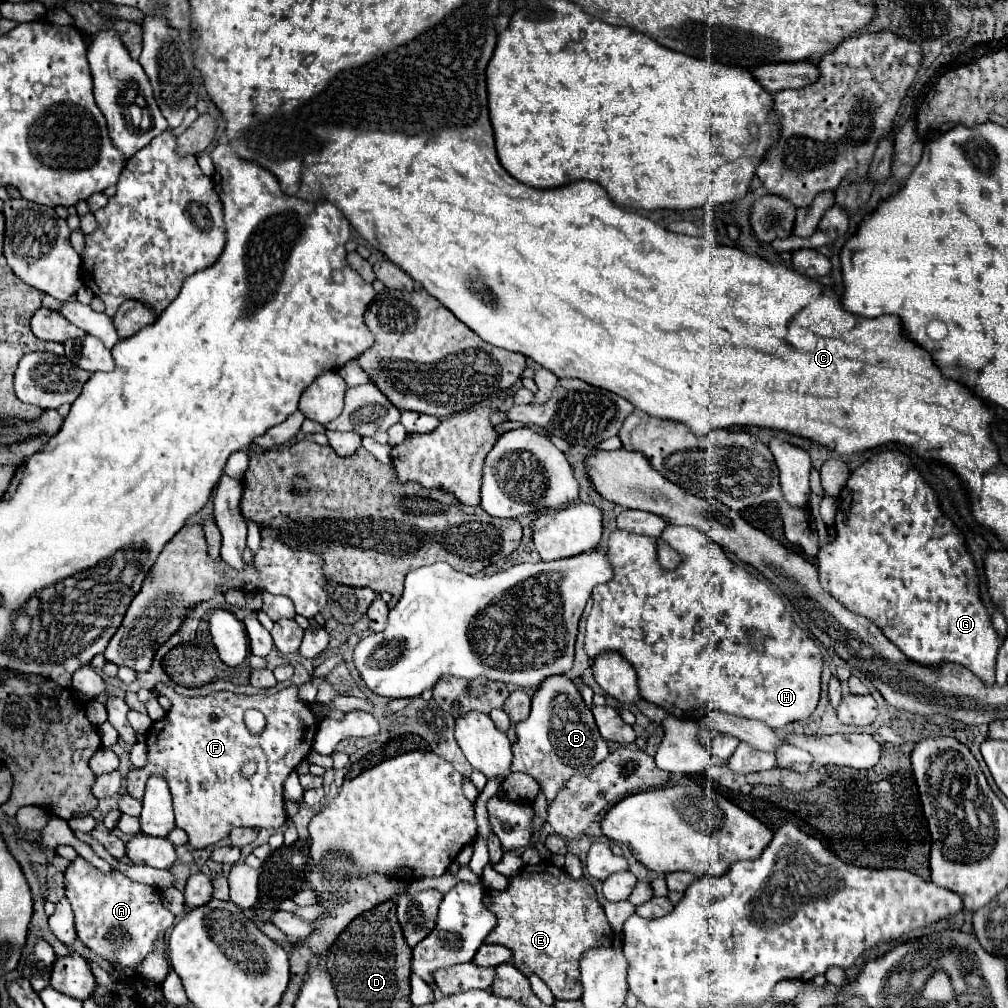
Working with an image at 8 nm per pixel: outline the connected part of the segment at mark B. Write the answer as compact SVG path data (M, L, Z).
M552 676L540 684L532 696L530 716L516 724L516 736L518 740L512 744L512 771L532 776L548 802L554 802L568 778L588 774L590 768L608 756L608 744L600 736L590 708L584 704L574 682L566 676Z

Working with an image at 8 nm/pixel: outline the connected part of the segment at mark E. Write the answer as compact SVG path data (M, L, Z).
M540 862L536 866L524 866L510 878L506 890L486 890L484 904L498 916L498 926L488 934L486 942L510 948L514 966L526 976L538 974L556 1000L578 1000L582 994L582 954L600 946L602 936L614 936L588 880L574 880L564 868L552 862Z

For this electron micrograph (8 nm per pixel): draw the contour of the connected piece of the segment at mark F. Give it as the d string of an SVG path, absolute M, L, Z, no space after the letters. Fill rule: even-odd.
M158 684L158 686L156 686L156 692L158 692L158 694L164 694L164 696L172 702L172 708L170 708L168 716L164 716L162 720L158 720L158 722L154 722L154 724L150 726L150 730L148 730L148 734L146 734L148 764L146 764L146 768L132 768L132 770L130 770L130 774L126 776L126 780L128 780L128 794L140 800L140 798L142 798L142 788L144 788L148 776L162 776L162 778L168 782L170 792L172 792L174 814L176 814L176 826L182 828L182 830L188 834L188 842L190 842L192 848L206 848L206 846L210 846L210 844L214 844L214 842L226 838L226 836L230 834L230 830L236 828L236 826L254 828L254 830L262 830L262 828L274 828L274 830L278 830L278 828L282 828L284 822L286 822L286 818L288 818L288 816L286 816L286 810L284 810L282 784L284 784L284 780L290 776L290 772L296 770L296 766L298 766L302 760L306 760L306 756L310 754L312 744L314 744L314 734L316 734L316 730L318 730L318 718L314 716L310 704L306 704L306 702L300 700L300 696L298 696L298 686L288 686L288 688L284 688L284 690L276 692L276 694L270 694L270 696L262 696L262 694L246 696L246 694L234 694L234 692L224 692L224 690L212 692L212 694L208 694L208 696L182 696L182 694L174 692L172 688L168 688L168 686L164 686L164 684ZM250 708L260 710L260 712L266 716L266 726L264 726L264 730L262 730L260 734L252 734L252 732L246 728L244 714L246 714L246 710L250 710ZM246 762L254 762L254 764L256 764L256 772L254 772L252 776L244 776L244 774L242 774L242 766L244 766Z

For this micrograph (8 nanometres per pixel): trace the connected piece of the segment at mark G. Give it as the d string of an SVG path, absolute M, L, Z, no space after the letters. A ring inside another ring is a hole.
M880 452L876 456L872 456L870 460L866 460L862 466L858 466L850 480L846 482L846 488L842 490L842 494L838 496L838 514L836 514L836 540L830 542L828 546L822 546L818 552L818 574L820 574L820 584L822 588L832 594L840 604L844 604L848 610L852 610L854 614L866 616L870 618L884 634L886 638L890 638L910 660L926 664L926 666L936 666L940 662L956 662L962 666L968 666L980 680L984 680L986 684L994 684L994 664L996 664L996 652L1000 648L1000 644L1004 642L1002 636L998 636L992 628L992 620L984 608L984 604L980 602L978 596L978 576L976 576L976 568L972 562L972 556L966 552L964 546L964 538L958 532L958 528L954 528L954 524L942 516L940 508L938 508L938 500L934 490L920 478L920 474L912 468L908 456L900 454L900 452Z

